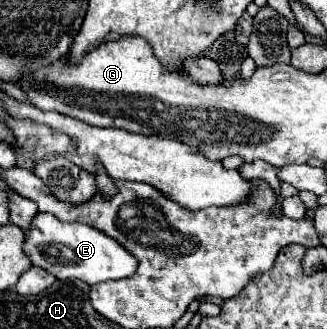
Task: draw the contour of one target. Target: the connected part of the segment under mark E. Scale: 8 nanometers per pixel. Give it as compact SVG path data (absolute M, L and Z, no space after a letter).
M40 213L34 219L34 229L28 229L24 249L30 255L32 265L46 269L58 279L80 279L88 285L126 279L138 269L138 259L128 253L118 241L112 241L112 237L108 237L106 233L86 223L64 223L46 213Z

